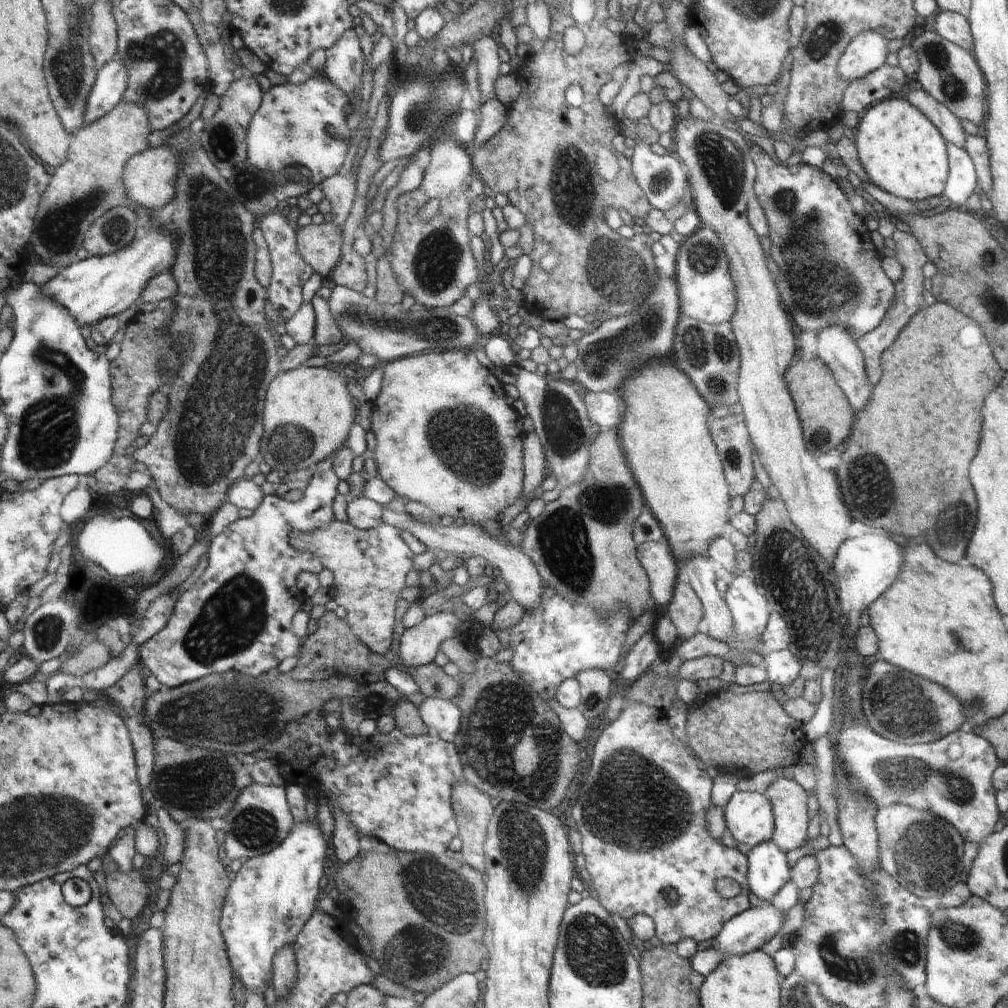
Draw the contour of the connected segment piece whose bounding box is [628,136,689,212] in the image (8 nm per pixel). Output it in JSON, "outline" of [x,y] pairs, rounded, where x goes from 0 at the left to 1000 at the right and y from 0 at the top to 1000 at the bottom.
{"outline":[[[630,137],[630,145],[623,151],[625,156],[625,165],[629,171],[634,185],[640,190],[642,198],[654,209],[661,209],[671,202],[675,197],[684,197],[682,172],[679,163],[672,155],[664,150],[659,154],[653,154],[645,148],[645,144]]]}

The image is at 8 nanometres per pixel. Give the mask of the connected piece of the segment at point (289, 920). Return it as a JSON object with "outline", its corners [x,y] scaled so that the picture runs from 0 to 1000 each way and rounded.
{"outline":[[[292,817],[288,828],[268,846],[260,847],[251,852],[244,852],[240,861],[231,868],[231,878],[228,881],[223,906],[220,911],[220,920],[223,923],[224,933],[227,936],[228,950],[232,956],[232,968],[234,972],[254,984],[263,986],[264,980],[271,976],[271,965],[274,961],[274,949],[284,938],[291,938],[296,927],[311,910],[313,889],[315,889],[315,877],[321,867],[321,851],[323,851],[323,835],[315,821],[310,821],[308,817]]]}

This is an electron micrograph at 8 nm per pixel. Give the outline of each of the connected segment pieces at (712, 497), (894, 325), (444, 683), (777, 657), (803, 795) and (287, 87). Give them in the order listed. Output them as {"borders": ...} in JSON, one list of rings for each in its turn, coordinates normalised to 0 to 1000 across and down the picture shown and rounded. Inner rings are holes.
{"borders":[[[[657,357],[637,363],[637,367],[633,367],[633,371],[629,371],[629,375],[625,375],[625,379],[621,379],[617,385],[617,395],[621,405],[613,425],[617,438],[621,438],[619,442],[621,450],[625,450],[623,454],[629,472],[634,480],[637,478],[635,483],[637,490],[640,490],[643,507],[650,512],[658,529],[664,534],[670,553],[680,555],[685,551],[700,551],[706,538],[716,532],[724,496],[716,458],[702,429],[702,401],[690,389],[688,381],[679,369]]],[[[889,227],[884,235],[889,241],[889,256],[893,258],[896,267],[896,276],[893,276],[890,281],[891,296],[874,321],[850,337],[859,359],[859,371],[861,371],[863,383],[867,383],[867,381],[873,377],[873,371],[875,371],[873,353],[875,353],[875,349],[877,349],[881,343],[887,341],[887,337],[891,335],[891,331],[895,329],[895,325],[901,321],[901,317],[903,317],[903,315],[906,316],[911,312],[911,296],[913,296],[913,304],[915,304],[915,300],[917,300],[917,298],[915,298],[915,288],[917,288],[917,284],[915,284],[915,280],[917,280],[915,264],[921,260],[919,254],[917,254],[918,248],[915,248],[914,242],[911,242],[910,237],[905,232],[901,232],[901,230],[893,230],[893,228]]],[[[426,657],[423,661],[406,662],[403,666],[416,681],[417,687],[423,691],[450,695],[450,692],[457,688],[458,674],[453,675],[446,672],[432,657]]],[[[782,643],[773,646],[759,647],[758,663],[764,669],[764,676],[776,681],[782,681],[792,672],[795,657]]],[[[787,772],[770,773],[758,787],[767,799],[767,808],[772,808],[772,823],[765,831],[777,844],[797,839],[801,829],[802,788]]],[[[314,74],[298,84],[286,80],[270,84],[262,92],[258,107],[245,127],[245,159],[233,165],[240,179],[244,179],[246,175],[258,175],[266,190],[274,195],[274,202],[277,198],[306,192],[312,185],[317,185],[321,177],[329,176],[339,167],[343,157],[345,141],[349,137],[343,125],[344,115],[341,111],[343,103],[345,103],[343,92],[325,77],[319,78]]]]}

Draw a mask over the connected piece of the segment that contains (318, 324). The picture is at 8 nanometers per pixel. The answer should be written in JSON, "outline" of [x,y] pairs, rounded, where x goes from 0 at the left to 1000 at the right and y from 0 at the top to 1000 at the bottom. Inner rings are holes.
{"outline":[[[318,284],[309,298],[313,308],[313,324],[311,327],[311,337],[313,342],[327,343],[335,341],[341,331],[329,313],[326,307],[326,296],[328,287],[325,284]]]}

